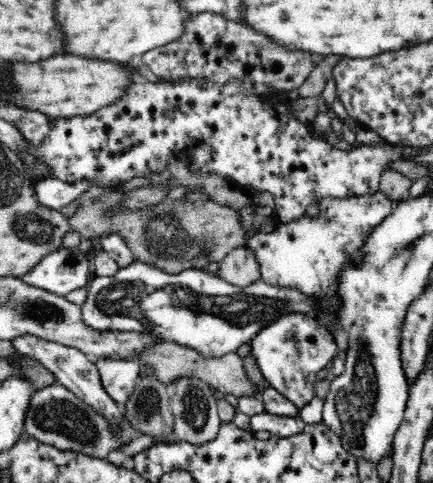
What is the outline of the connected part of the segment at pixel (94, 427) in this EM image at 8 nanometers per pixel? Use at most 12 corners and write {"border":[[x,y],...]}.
{"border":[[59,383],[33,395],[25,433],[103,461],[143,435]]}

